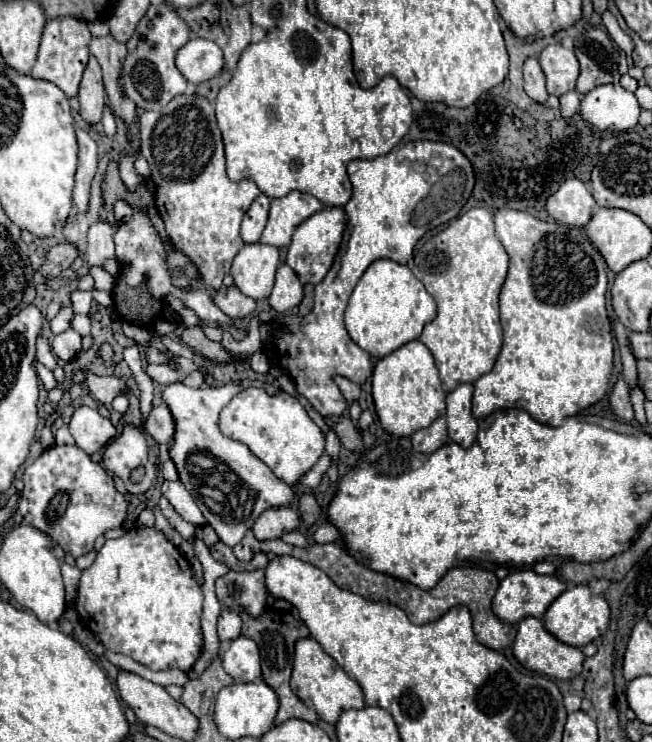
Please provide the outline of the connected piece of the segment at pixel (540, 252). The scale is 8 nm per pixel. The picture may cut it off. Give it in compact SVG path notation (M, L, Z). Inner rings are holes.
M514 209L496 211L494 223L510 257L508 277L500 293L504 345L494 369L474 383L472 413L474 417L486 417L500 409L522 409L532 419L538 419L538 423L558 427L562 419L598 403L608 389L614 339L606 313L606 261L594 249L592 241L576 227L540 221L530 213Z

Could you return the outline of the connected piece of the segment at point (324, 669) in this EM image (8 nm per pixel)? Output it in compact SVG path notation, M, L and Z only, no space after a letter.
M312 637L300 639L296 643L296 653L294 653L294 669L292 669L292 679L290 679L292 691L310 707L318 713L318 717L326 723L336 723L342 711L348 709L362 709L364 707L364 695L360 685L346 675L346 671L314 641Z

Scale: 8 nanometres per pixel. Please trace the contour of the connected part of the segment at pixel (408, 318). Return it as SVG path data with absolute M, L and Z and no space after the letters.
M390 259L374 261L360 277L346 307L346 329L352 341L372 357L386 357L408 341L420 337L426 323L436 317L436 301L406 265Z

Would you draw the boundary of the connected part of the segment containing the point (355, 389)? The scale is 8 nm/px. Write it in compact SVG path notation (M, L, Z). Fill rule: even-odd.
M339 375L334 376L334 380L347 401L355 401L360 397L362 390L359 385Z

